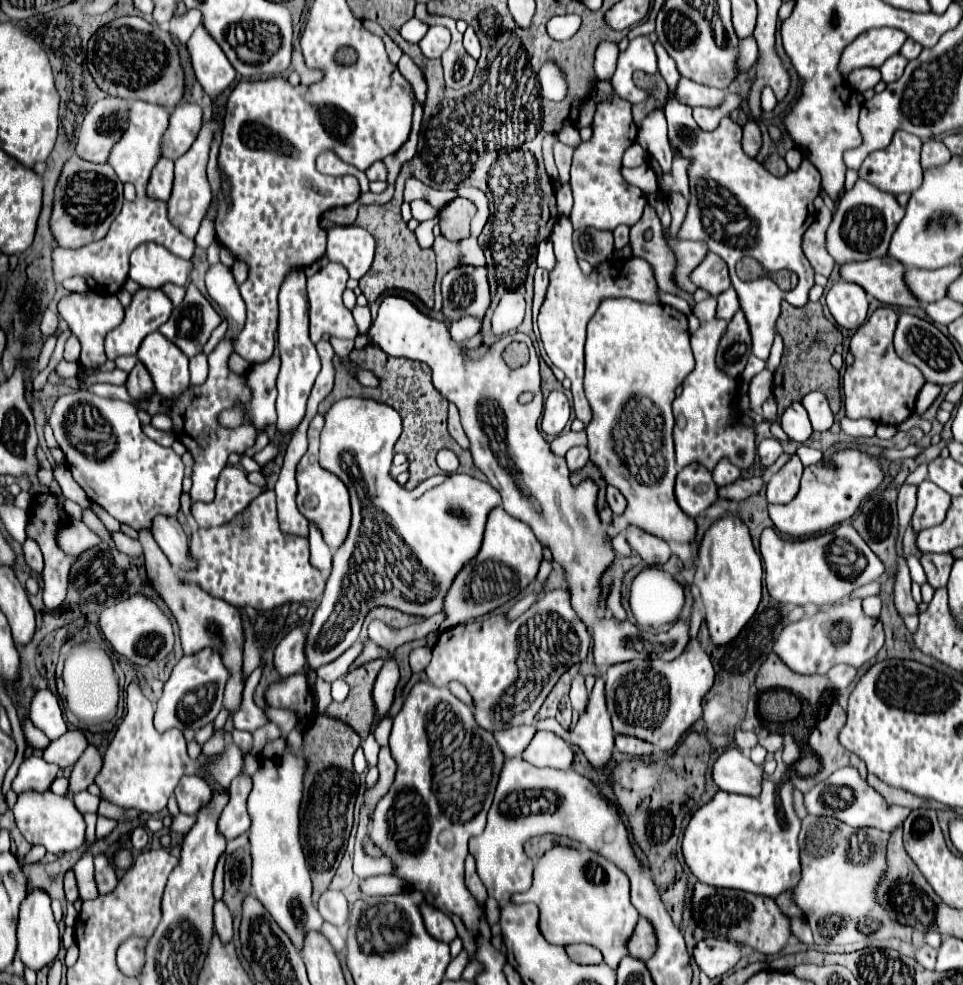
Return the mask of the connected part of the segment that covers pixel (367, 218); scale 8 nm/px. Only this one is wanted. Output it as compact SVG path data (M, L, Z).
M390 200L382 206L370 204L360 206L358 210L358 218L354 224L366 228L376 238L376 258L370 272L360 278L360 290L368 298L368 302L374 302L386 290L406 290L420 298L426 308L430 308L434 304L435 256L432 256L433 250L422 249L416 244L414 232L408 230L406 222L400 216L400 204L402 202Z

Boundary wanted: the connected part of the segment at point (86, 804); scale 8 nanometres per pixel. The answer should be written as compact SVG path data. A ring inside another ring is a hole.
M80 792L80 794L74 796L74 804L78 806L78 810L80 810L82 814L86 814L86 812L96 812L96 810L98 810L98 802L100 802L100 798L98 798L98 796L92 796L90 792Z

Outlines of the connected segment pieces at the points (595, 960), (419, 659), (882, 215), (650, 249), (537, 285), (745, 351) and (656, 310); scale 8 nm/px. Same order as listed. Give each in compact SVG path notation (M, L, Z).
M576 944L576 946L564 946L566 954L570 956L570 960L578 962L578 964L600 964L602 962L602 954L600 950L596 950L594 946L588 944Z
M427 647L414 649L409 656L409 663L413 673L423 671L430 662L432 650Z
M858 178L852 190L846 190L838 198L832 222L826 230L826 250L836 260L836 264L882 258L888 252L890 238L902 216L904 208L896 202L892 194L876 190L876 186Z
M650 204L644 208L642 218L630 228L630 246L632 246L634 256L644 258L652 266L658 288L662 288L664 292L672 292L676 296L686 298L690 308L694 308L692 294L678 290L676 284L672 282L672 272L674 272L676 260L674 260L670 244L666 242L666 238L662 234L660 220Z
M538 270L536 276L534 276L534 314L538 314L538 308L544 302L546 288L548 288L548 272L546 270Z
M736 312L720 340L716 366L724 370L724 374L738 378L748 362L748 356L752 354L750 348L752 348L752 342L750 342L750 330L748 330L746 318L742 312Z
M606 298L600 302L596 314L588 322L588 338L584 352L584 394L592 408L592 420L586 426L590 460L598 466L606 484L616 486L628 502L626 512L614 516L608 526L608 540L624 532L628 524L634 524L644 532L654 534L666 542L692 542L696 534L696 524L690 516L680 512L680 506L674 498L674 478L678 470L674 460L674 416L670 406L676 388L694 370L694 356L690 350L690 332L686 316L676 308L664 304L646 304L636 302L632 298Z

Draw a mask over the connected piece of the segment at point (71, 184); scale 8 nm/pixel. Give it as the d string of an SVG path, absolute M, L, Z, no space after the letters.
M72 156L64 162L60 182L54 190L54 206L50 218L50 230L60 248L80 248L106 236L112 220L122 208L122 182L108 164L94 164Z

